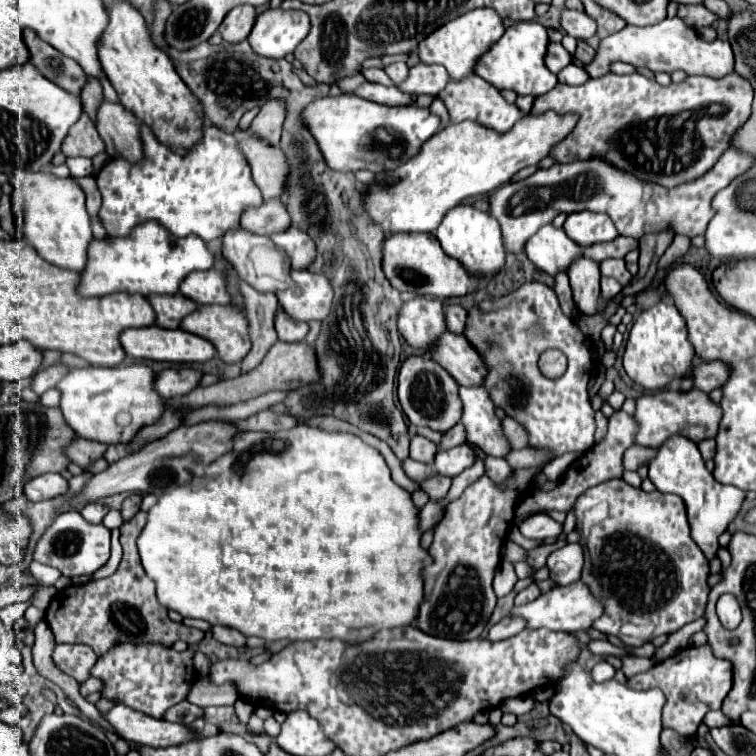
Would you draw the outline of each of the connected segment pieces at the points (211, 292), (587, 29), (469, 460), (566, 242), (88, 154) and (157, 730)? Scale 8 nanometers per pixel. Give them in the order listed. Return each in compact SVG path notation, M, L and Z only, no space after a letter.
M218 268L190 272L180 284L180 292L196 304L230 304L224 272Z
M564 10L560 14L560 28L564 30L564 34L576 40L588 40L594 36L594 20L590 20L586 12L578 10Z
M470 444L454 446L450 450L442 450L436 454L434 468L444 476L458 476L466 468L476 462L476 450Z
M546 224L528 240L524 252L538 270L556 276L558 272L568 270L568 266L582 254L582 248L570 240L562 228Z
M82 112L80 120L74 124L74 128L68 130L68 136L62 142L62 154L66 158L74 156L84 156L84 158L94 158L96 154L104 152L102 138L96 132L96 126L90 122L88 114Z
M120 704L114 710L106 712L104 718L118 730L122 738L134 740L134 742L140 742L152 748L178 746L178 744L186 744L186 742L200 738L184 724L156 720L138 710L120 706Z

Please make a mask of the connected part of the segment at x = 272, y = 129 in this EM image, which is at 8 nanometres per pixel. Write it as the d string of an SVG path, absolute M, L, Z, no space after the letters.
M268 100L262 106L260 114L254 118L250 130L256 132L262 140L278 144L284 118L286 118L286 100Z

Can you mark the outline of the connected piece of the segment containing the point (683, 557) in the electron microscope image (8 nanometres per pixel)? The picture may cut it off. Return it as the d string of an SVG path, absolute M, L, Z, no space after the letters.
M618 478L586 490L574 504L576 516L584 516L586 510L600 502L608 504L608 516L598 526L594 526L588 536L590 546L586 546L586 552L592 562L588 562L586 568L590 570L590 574L582 576L590 592L600 602L604 600L604 614L592 624L592 628L602 634L618 636L620 626L624 622L634 622L634 624L658 624L658 634L672 634L680 630L684 624L700 618L704 614L710 594L708 586L710 566L702 550L690 538L684 502L674 494L662 494L658 490L644 492L640 488L632 488L622 478Z

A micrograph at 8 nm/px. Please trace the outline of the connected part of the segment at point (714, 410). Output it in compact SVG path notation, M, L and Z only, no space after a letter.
M692 388L688 392L660 390L654 394L644 394L636 400L634 418L640 424L640 430L636 434L636 444L658 448L670 436L676 436L676 434L686 436L694 442L700 442L706 438L716 438L720 418L722 418L722 408L718 402L714 402L706 392L702 392L698 388Z

